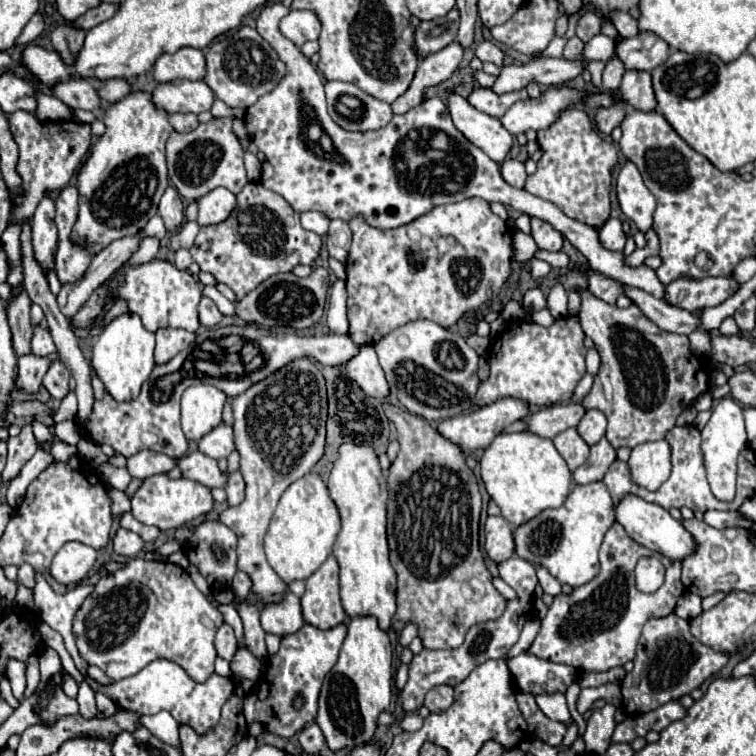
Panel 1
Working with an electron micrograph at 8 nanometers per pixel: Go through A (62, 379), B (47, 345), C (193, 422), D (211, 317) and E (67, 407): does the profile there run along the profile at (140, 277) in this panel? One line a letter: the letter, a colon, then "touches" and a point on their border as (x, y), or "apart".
A: apart
B: apart
C: apart
D: touches (197, 312)
E: apart

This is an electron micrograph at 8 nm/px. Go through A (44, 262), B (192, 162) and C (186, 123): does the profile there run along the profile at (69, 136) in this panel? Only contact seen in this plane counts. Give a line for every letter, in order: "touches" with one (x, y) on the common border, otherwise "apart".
A: touches (37, 206)
B: apart
C: apart

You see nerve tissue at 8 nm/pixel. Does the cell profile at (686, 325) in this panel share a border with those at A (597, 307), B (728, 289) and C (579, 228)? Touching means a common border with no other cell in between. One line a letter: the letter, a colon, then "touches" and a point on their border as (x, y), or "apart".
A: touches (657, 324)
B: touches (677, 306)
C: touches (645, 291)

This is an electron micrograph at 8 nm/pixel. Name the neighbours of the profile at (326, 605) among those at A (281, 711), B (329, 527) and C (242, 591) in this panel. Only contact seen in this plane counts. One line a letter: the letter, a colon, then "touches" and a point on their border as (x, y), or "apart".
A: touches (321, 628)
B: touches (318, 567)
C: apart

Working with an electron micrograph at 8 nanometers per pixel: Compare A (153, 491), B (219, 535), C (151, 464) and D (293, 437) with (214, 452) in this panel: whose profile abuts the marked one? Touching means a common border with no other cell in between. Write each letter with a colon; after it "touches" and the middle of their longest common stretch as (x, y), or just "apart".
A: apart
B: apart
C: apart
D: touches (233, 437)

